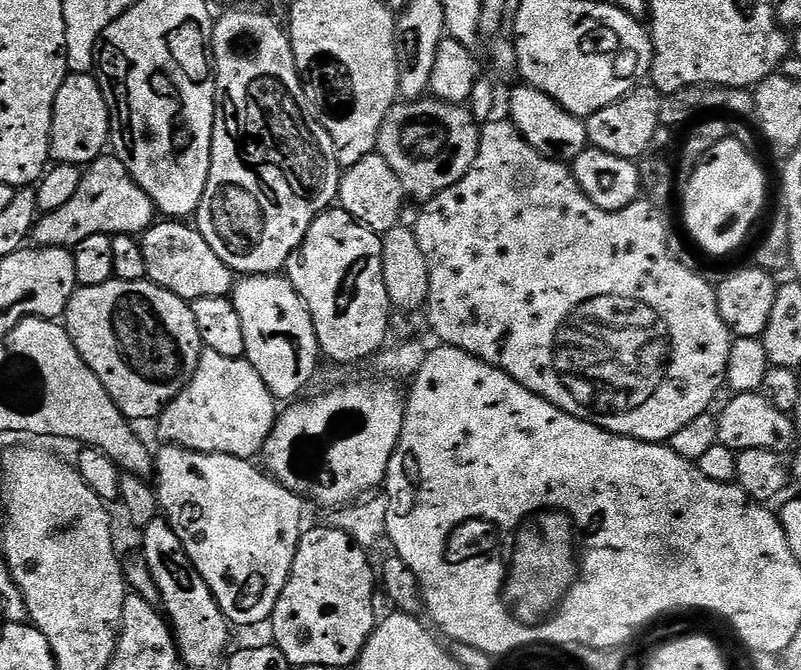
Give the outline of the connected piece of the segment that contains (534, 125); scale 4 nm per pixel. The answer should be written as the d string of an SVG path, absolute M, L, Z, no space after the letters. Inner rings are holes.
M526 83L513 87L507 94L507 115L522 134L522 138L526 138L526 142L530 142L530 146L534 146L538 154L551 160L571 162L589 148L585 121L567 112L558 102L554 102L550 94L542 94L542 90L532 88Z

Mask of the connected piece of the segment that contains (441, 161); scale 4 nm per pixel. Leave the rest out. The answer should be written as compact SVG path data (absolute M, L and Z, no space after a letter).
M435 98L406 100L396 103L386 114L376 152L398 174L405 197L427 202L466 178L470 166L474 166L474 158L478 158L480 129L481 125L463 104Z

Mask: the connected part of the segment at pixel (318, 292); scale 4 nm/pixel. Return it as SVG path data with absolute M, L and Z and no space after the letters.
M339 206L323 212L306 230L306 238L288 259L286 275L298 290L314 322L320 351L336 364L368 360L389 339L390 305L384 281L383 239Z

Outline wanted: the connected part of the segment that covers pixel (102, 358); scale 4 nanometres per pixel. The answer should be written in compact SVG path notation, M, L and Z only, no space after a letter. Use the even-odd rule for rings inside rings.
M113 278L102 286L77 287L62 320L78 354L86 366L94 370L98 382L106 386L106 394L114 398L118 410L122 410L129 422L155 421L164 408L187 387L198 370L202 345L191 303L178 298L178 294L170 294L170 290L147 278L134 282Z

